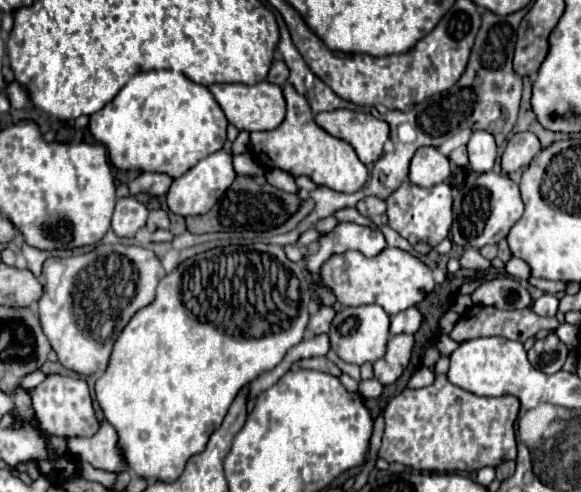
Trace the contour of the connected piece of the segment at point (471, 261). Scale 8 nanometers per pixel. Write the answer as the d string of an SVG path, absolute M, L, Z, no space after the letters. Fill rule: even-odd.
M466 248L460 256L460 266L468 270L480 270L486 272L490 268L490 260L486 260L476 248Z

